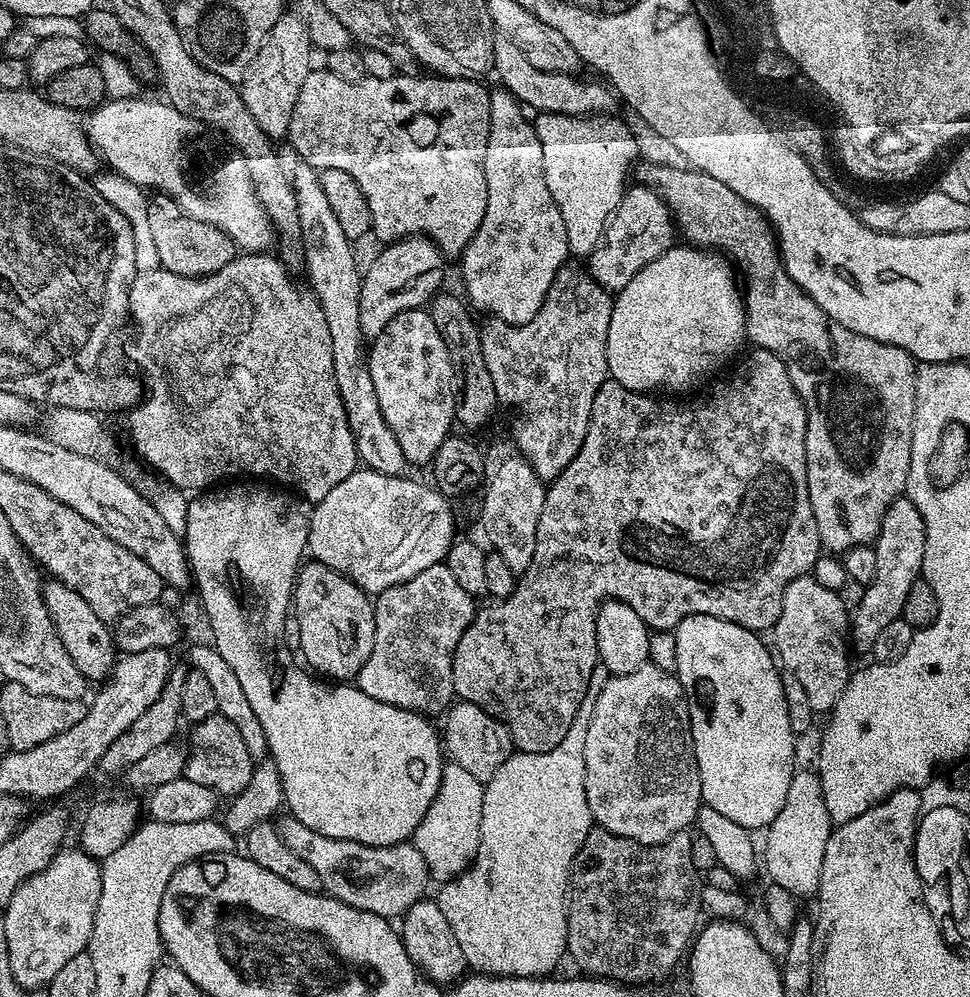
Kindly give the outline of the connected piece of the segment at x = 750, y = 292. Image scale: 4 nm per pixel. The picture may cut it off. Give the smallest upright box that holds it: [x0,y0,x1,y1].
[635,164,918,554]

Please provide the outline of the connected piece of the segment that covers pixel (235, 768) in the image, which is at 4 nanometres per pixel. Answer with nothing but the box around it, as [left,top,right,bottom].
[183,714,254,798]

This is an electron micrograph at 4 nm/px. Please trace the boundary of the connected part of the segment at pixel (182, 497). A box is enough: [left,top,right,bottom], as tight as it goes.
[44,407,189,536]

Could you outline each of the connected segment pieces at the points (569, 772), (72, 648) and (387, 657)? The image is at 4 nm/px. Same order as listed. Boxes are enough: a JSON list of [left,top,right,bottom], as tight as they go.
[[434,684,602,977],[42,579,118,682],[354,562,477,714]]

